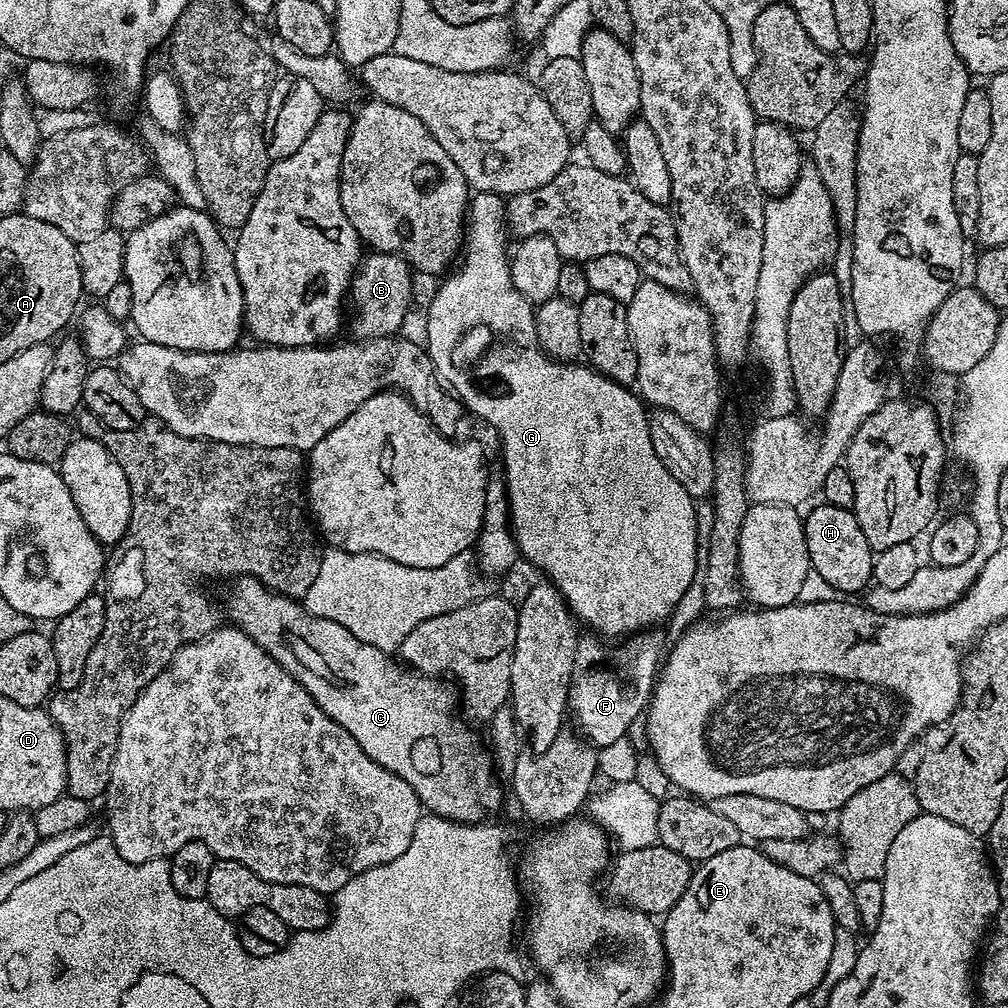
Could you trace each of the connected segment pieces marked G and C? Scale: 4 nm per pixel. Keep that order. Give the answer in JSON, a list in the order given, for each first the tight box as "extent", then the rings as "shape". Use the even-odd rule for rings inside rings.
[{"extent":[428,192,696,638],"shape":[[[476,192],[468,207],[466,243],[462,249],[462,259],[455,269],[457,272],[453,271],[443,277],[444,285],[433,294],[432,305],[428,308],[428,357],[436,368],[436,375],[455,393],[461,405],[467,411],[469,408],[478,419],[485,420],[500,439],[500,452],[504,455],[502,479],[508,489],[508,514],[517,553],[548,575],[545,577],[560,591],[569,610],[581,625],[589,624],[590,627],[597,628],[592,629],[597,633],[605,632],[600,633],[605,637],[620,636],[619,638],[639,633],[649,626],[660,626],[692,588],[692,579],[696,573],[696,500],[686,494],[682,482],[678,482],[678,478],[674,478],[674,474],[666,470],[664,460],[658,458],[650,438],[649,413],[644,412],[645,401],[631,387],[606,378],[587,363],[553,360],[546,355],[544,347],[538,342],[534,306],[512,281],[510,248],[504,245],[507,240],[510,240],[510,236],[506,231],[505,197],[495,196],[493,192]]]},{"extent":[227,576,504,824],"shape":[[[253,576],[239,577],[233,584],[236,585],[228,596],[227,619],[229,616],[235,627],[258,642],[258,646],[262,646],[286,674],[296,679],[314,702],[318,702],[320,709],[334,718],[334,722],[338,722],[338,726],[342,726],[342,730],[346,730],[346,734],[378,762],[378,766],[390,770],[390,774],[398,774],[402,782],[407,782],[431,815],[457,820],[460,824],[478,824],[487,821],[491,812],[499,810],[504,792],[500,789],[502,784],[493,757],[485,741],[483,744],[479,734],[467,728],[472,726],[458,715],[457,693],[444,685],[447,683],[443,679],[421,676],[389,653],[354,638],[346,626],[338,626],[338,622],[330,622],[330,618],[318,618],[299,599],[272,592]]]}]

